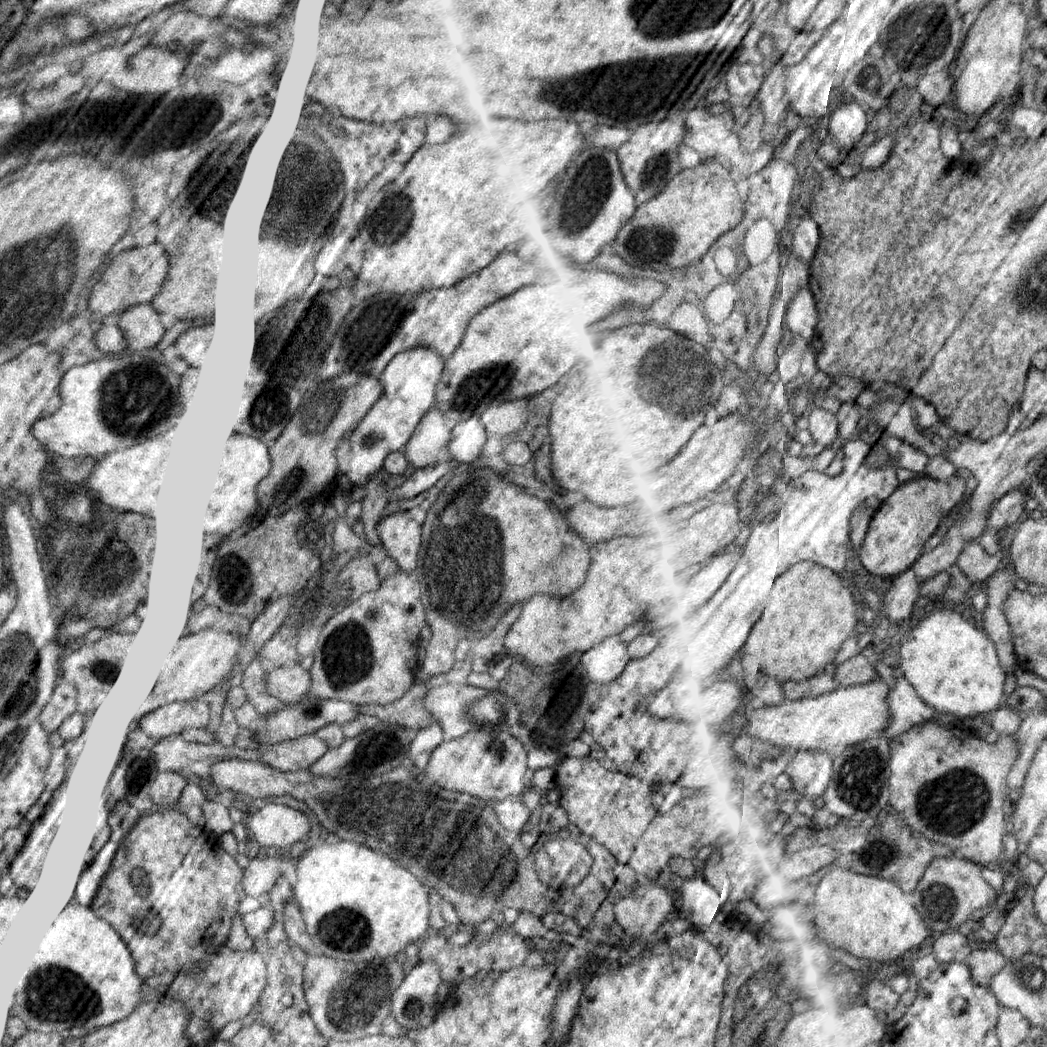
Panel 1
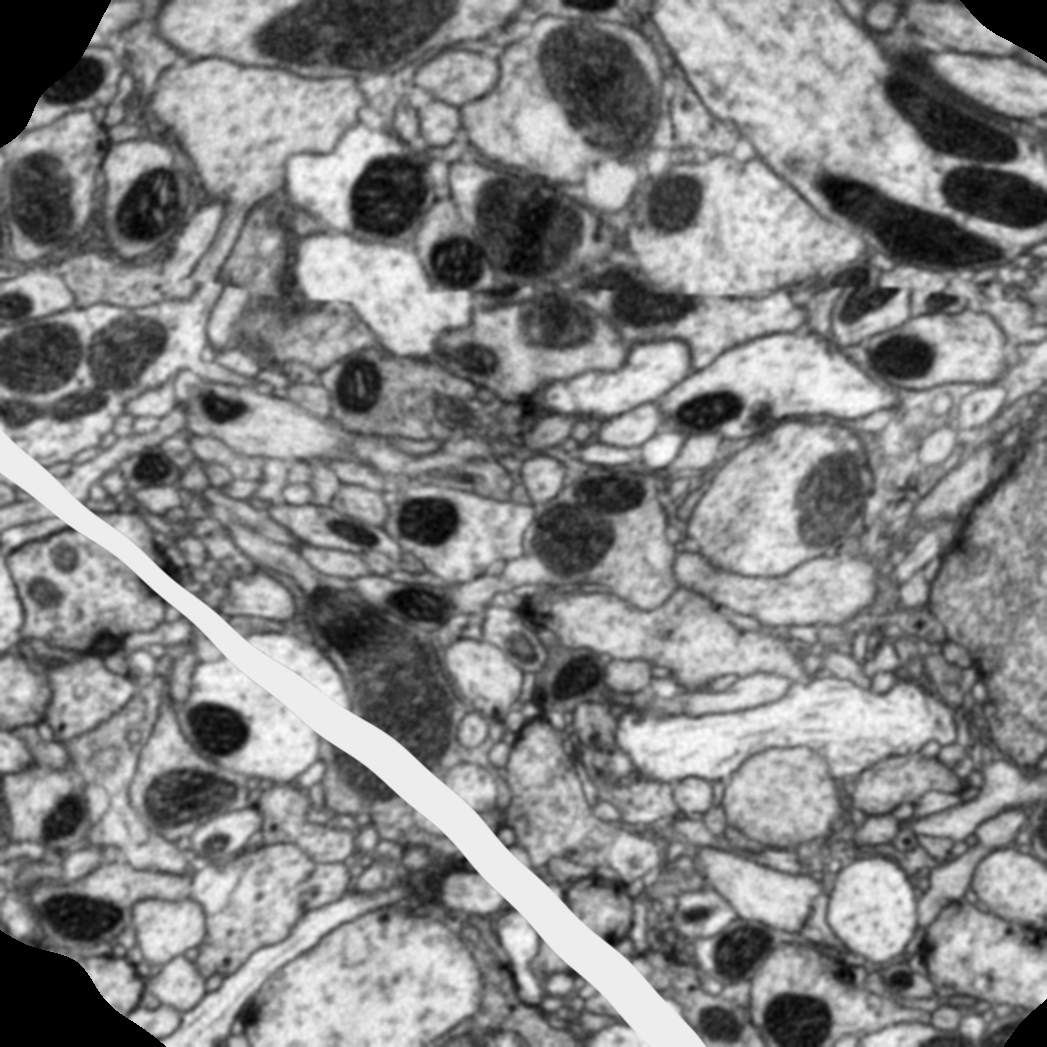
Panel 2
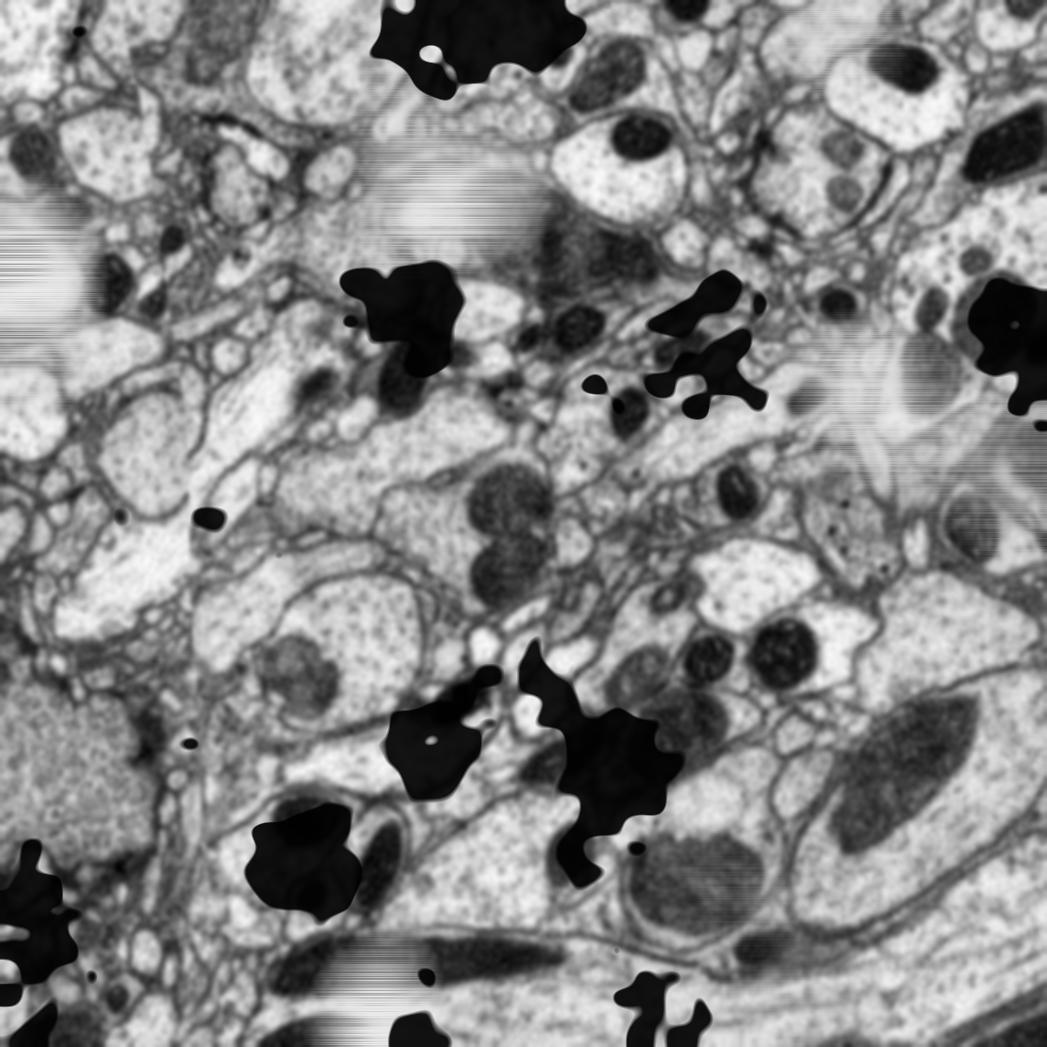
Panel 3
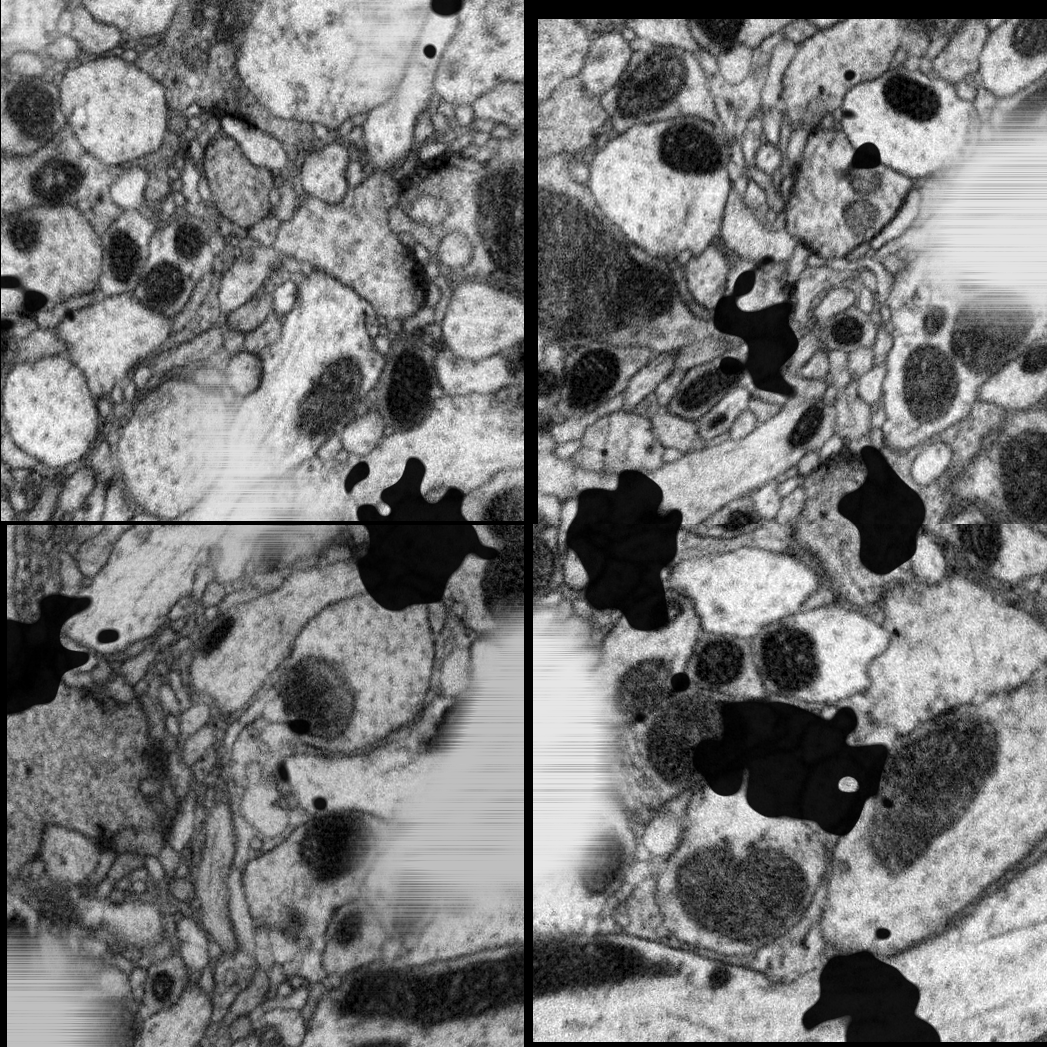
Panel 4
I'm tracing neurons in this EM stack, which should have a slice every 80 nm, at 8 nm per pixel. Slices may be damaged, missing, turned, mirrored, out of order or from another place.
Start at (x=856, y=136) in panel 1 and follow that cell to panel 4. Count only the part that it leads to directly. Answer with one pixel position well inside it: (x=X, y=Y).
(x=192, y=940)

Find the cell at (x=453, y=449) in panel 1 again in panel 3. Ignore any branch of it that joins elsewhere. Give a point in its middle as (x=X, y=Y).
(x=484, y=644)

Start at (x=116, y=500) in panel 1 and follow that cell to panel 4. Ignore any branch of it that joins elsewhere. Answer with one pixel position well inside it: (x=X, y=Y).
(x=736, y=592)

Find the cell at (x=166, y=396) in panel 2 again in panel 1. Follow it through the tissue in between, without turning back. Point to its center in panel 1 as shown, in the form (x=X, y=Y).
(x=63, y=702)

